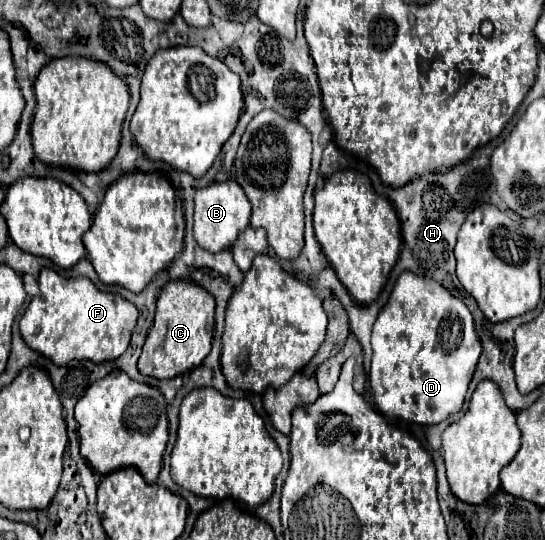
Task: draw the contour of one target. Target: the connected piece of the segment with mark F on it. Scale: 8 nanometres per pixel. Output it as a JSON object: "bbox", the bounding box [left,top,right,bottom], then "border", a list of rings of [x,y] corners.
{"bbox":[20,268,138,364],"border":[[[44,268],[40,272],[38,286],[40,286],[38,296],[30,300],[28,308],[20,318],[20,334],[32,350],[50,358],[54,364],[68,364],[72,360],[92,360],[98,364],[106,360],[116,360],[124,354],[124,350],[130,344],[130,336],[138,318],[138,310],[134,304],[124,300],[120,294],[100,292],[88,278],[80,278],[80,276],[62,278],[50,268]]]}

